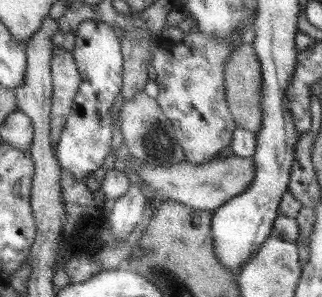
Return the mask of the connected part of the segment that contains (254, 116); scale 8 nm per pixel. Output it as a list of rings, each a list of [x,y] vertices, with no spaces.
[[[241,44],[228,55],[224,78],[226,104],[234,117],[234,123],[258,133],[262,126],[262,67],[252,44]]]

